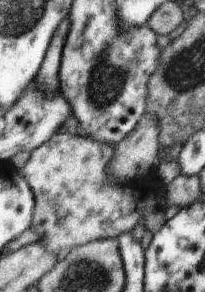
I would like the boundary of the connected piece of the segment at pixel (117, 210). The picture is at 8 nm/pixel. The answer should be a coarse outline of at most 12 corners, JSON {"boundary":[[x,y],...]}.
{"boundary":[[56,133],[20,170],[36,242],[64,255],[169,202],[111,183],[116,146]]}

